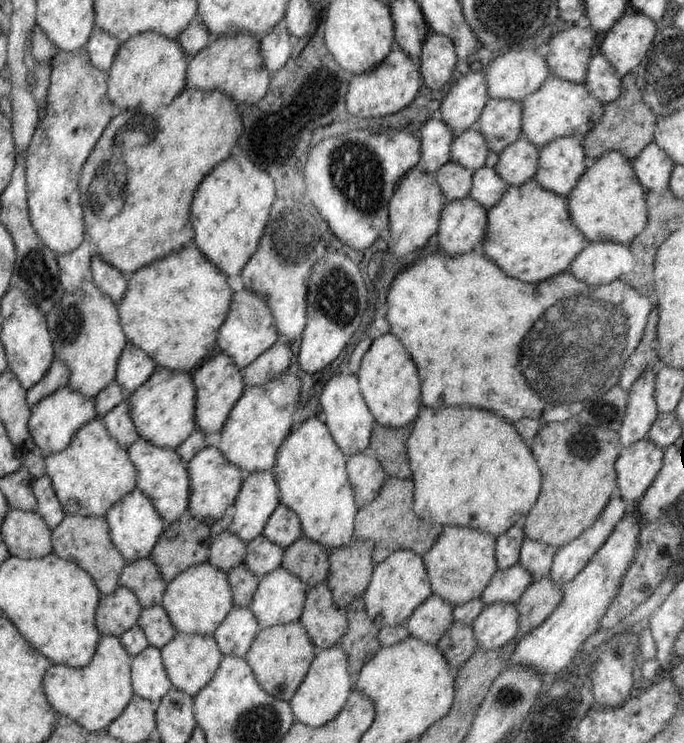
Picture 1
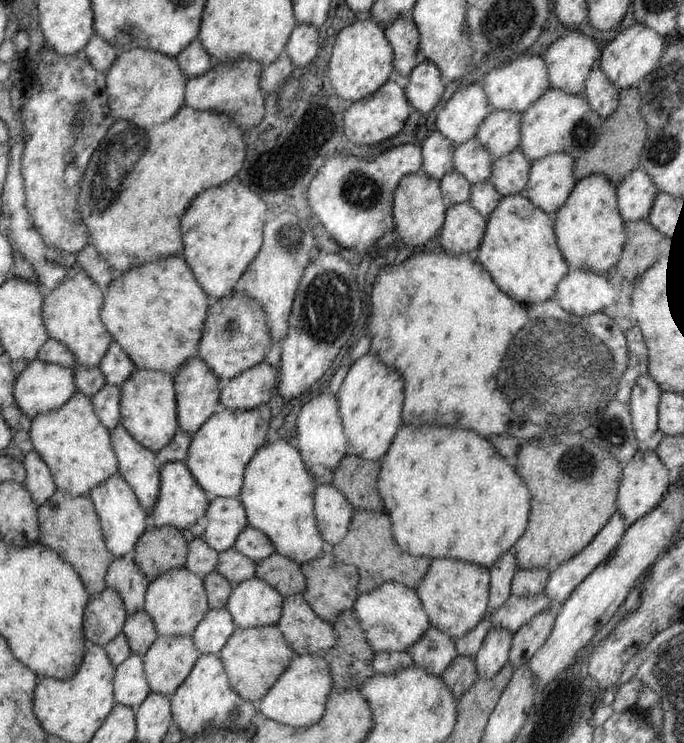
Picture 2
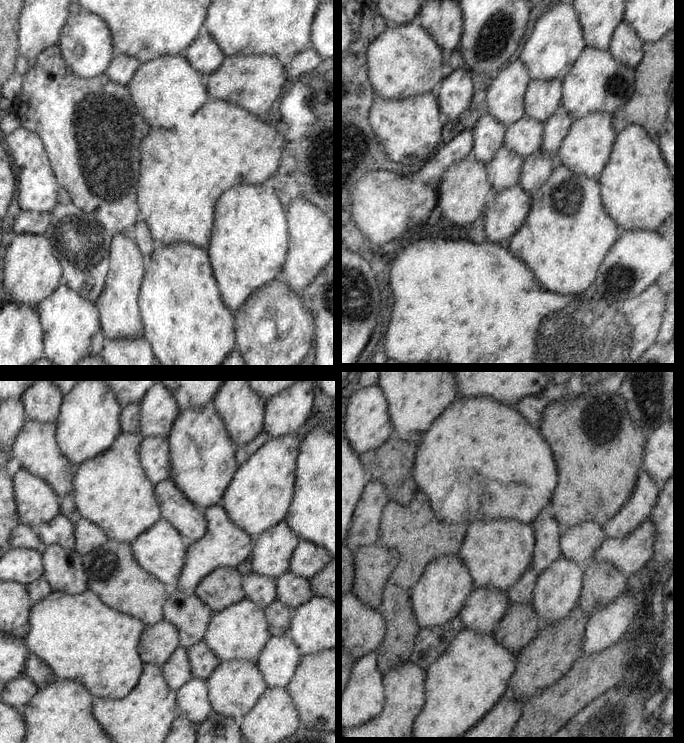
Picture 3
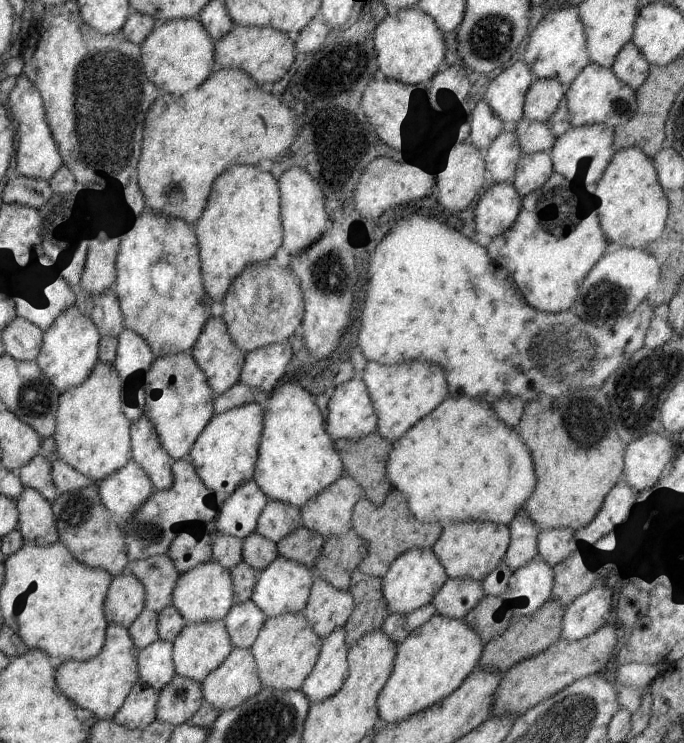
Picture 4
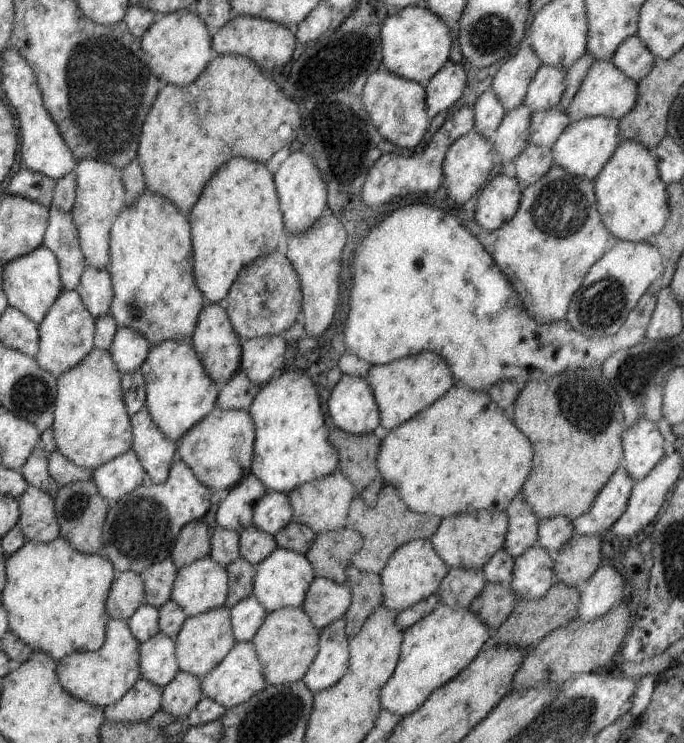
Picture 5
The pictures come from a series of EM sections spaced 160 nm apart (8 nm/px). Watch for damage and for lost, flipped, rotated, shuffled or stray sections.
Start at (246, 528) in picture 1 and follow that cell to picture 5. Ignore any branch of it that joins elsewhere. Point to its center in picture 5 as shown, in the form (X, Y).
(236, 512)

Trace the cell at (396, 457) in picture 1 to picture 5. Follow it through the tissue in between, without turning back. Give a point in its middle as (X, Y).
(357, 455)

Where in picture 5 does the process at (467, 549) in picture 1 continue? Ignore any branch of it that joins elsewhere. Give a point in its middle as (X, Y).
(468, 541)

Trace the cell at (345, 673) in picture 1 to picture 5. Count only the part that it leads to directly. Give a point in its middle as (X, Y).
(332, 661)

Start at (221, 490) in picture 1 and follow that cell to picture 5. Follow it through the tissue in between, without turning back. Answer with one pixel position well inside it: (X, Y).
(139, 531)

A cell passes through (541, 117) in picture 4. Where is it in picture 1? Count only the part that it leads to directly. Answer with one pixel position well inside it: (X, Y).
(499, 123)

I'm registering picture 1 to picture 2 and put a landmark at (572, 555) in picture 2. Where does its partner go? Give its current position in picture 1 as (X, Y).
(584, 519)

